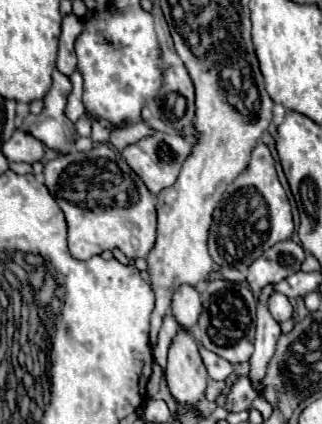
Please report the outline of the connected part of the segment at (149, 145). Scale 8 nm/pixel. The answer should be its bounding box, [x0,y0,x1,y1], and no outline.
[121,131,191,195]

